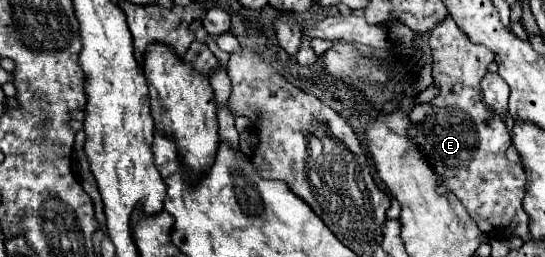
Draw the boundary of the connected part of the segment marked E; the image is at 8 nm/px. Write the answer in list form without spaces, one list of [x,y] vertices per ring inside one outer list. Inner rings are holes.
[[[451,17],[431,31],[429,45],[433,53],[433,83],[439,87],[439,93],[431,101],[431,111],[425,119],[411,127],[407,135],[439,175],[437,193],[453,193],[485,237],[521,237],[529,241],[529,215],[523,211],[525,175],[521,167],[507,161],[505,149],[511,145],[511,133],[505,123],[485,107],[481,95],[481,79],[495,55],[491,55],[487,47],[471,43]]]

